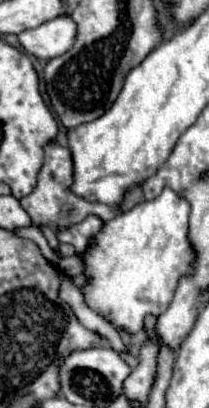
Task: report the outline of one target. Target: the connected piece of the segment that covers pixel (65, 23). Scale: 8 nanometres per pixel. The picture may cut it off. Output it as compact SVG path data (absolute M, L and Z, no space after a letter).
M58 16L54 20L42 22L38 28L20 32L18 42L28 54L34 54L42 60L50 60L64 54L74 44L74 36L76 24L72 22L72 18Z

